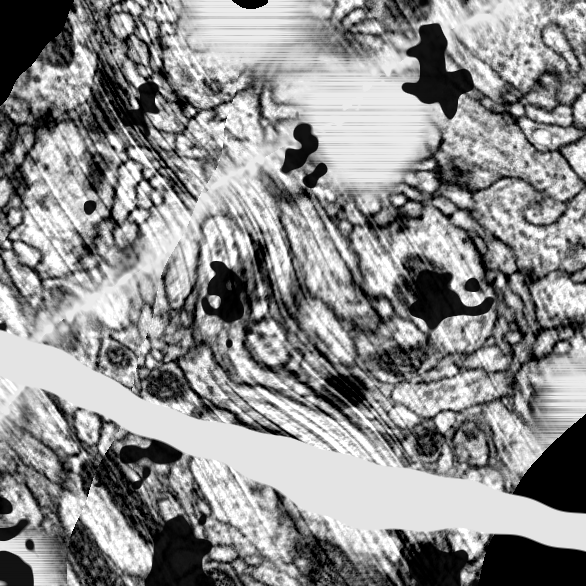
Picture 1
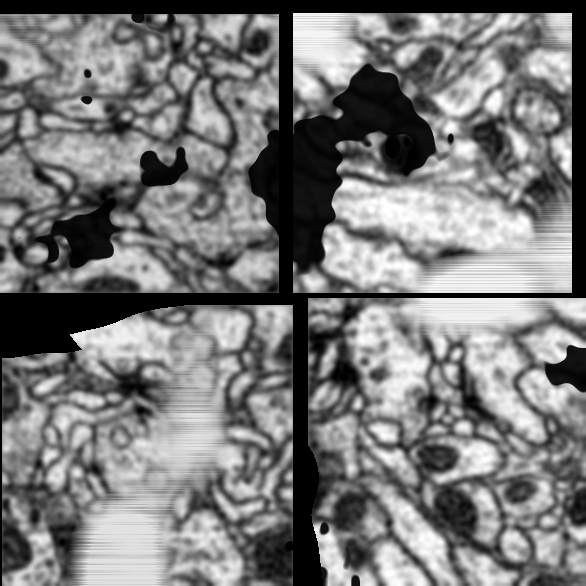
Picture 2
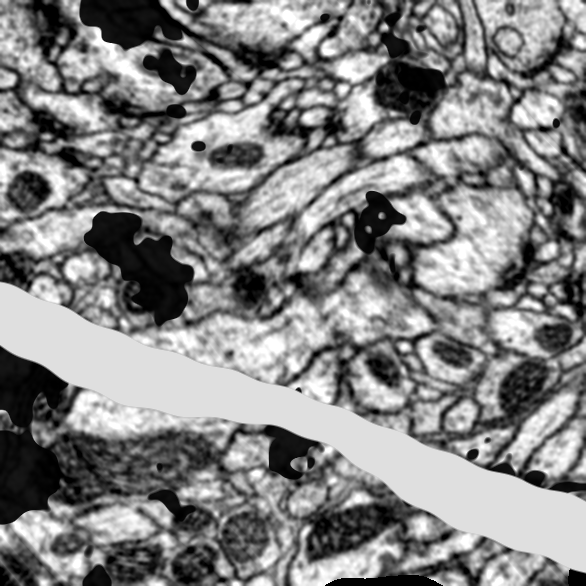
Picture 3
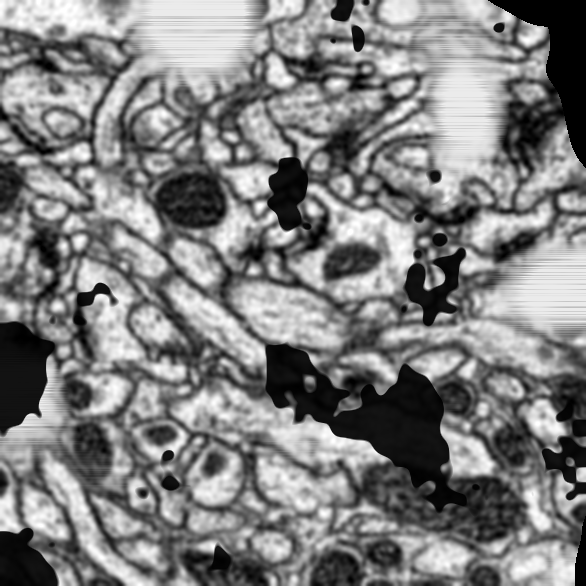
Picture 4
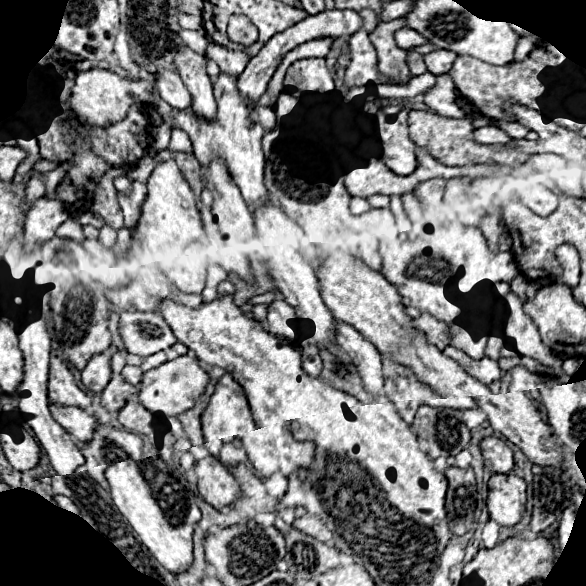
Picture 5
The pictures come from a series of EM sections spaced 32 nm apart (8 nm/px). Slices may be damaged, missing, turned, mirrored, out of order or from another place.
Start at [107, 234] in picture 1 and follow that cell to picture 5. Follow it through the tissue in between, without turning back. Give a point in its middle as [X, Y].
[104, 203]

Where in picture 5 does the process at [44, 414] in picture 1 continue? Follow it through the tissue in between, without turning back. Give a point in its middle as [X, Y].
[64, 392]

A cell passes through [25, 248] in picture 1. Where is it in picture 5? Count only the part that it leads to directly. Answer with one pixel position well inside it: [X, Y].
[44, 217]

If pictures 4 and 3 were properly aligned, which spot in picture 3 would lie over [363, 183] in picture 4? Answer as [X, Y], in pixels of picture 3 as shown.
[237, 90]

